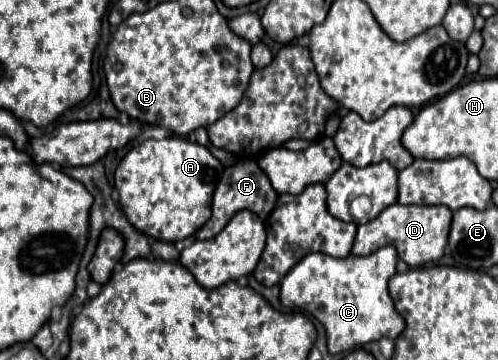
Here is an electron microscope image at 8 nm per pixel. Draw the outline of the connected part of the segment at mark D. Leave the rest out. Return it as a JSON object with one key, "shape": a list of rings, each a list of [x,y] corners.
{"shape":[[[394,203],[386,207],[376,219],[358,225],[358,235],[352,247],[354,255],[370,255],[384,245],[398,249],[398,257],[410,267],[422,267],[426,263],[438,261],[444,255],[452,223],[452,211],[446,205],[400,205]]]}

